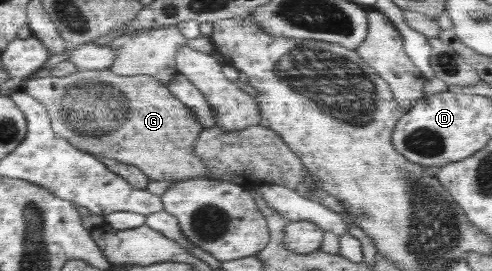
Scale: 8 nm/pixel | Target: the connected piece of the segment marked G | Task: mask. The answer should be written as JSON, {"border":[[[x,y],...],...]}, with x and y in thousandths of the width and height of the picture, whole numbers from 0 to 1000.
{"border":[[[224,255],[159,262],[128,284],[93,280],[53,292],[41,325],[85,380],[104,435],[112,494],[134,513],[159,554],[228,583],[264,613],[278,613],[303,668],[407,661],[423,638],[402,576],[394,576],[392,539],[415,472],[402,432],[358,365],[325,292],[305,277],[240,277]]]}

